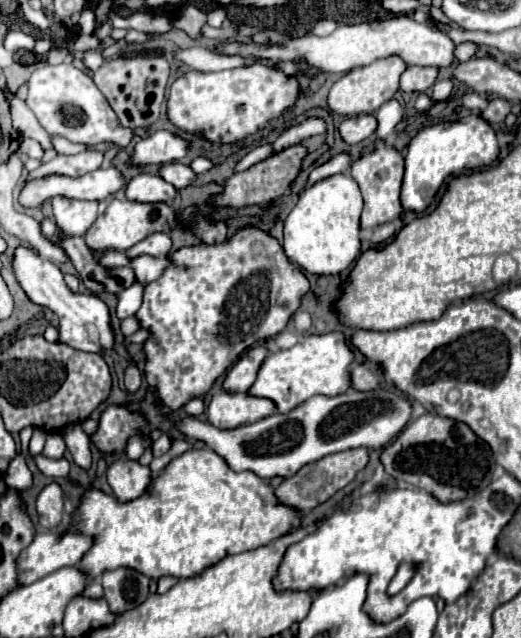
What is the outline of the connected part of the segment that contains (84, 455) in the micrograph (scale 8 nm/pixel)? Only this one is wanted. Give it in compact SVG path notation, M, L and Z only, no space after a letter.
M70 425L66 427L66 431L62 433L72 457L74 457L74 463L82 469L90 469L92 464L92 453L90 453L90 437L82 431L80 425Z

